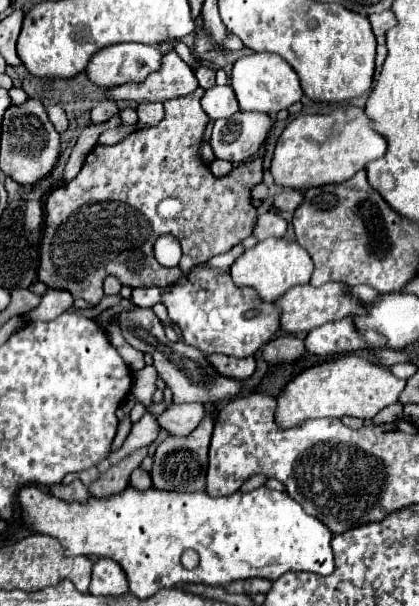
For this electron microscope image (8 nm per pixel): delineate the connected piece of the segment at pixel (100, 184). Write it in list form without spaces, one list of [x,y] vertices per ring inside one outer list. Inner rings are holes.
[[[196,89],[186,97],[174,97],[164,101],[164,119],[158,125],[144,127],[128,135],[116,145],[96,145],[80,169],[80,173],[68,183],[50,191],[44,205],[44,227],[40,245],[40,271],[38,279],[52,289],[68,289],[74,297],[86,299],[90,305],[98,305],[104,297],[102,281],[114,275],[128,287],[166,287],[180,275],[192,271],[196,265],[208,261],[214,255],[222,255],[252,235],[256,221],[256,207],[250,203],[250,189],[262,181],[262,155],[240,163],[226,177],[214,177],[210,167],[198,157],[198,145],[208,123],[208,115],[200,107],[204,89]],[[164,197],[178,197],[184,203],[184,211],[176,219],[160,219],[156,205]],[[162,235],[174,235],[182,245],[182,259],[176,267],[162,267],[154,257],[154,243]]]

